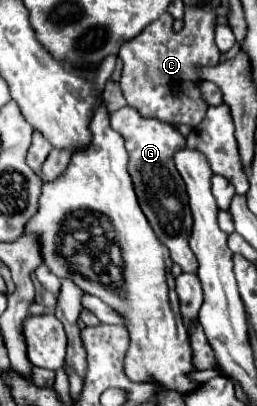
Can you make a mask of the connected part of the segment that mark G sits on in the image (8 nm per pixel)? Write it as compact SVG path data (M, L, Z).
M125 106L111 114L111 126L125 140L125 148L129 154L129 174L133 178L139 206L145 212L151 228L155 230L157 238L169 248L171 260L179 264L183 272L197 272L197 258L189 248L193 216L189 210L185 184L181 182L181 176L173 162L173 154L185 148L185 138L175 126L159 120L145 120L131 106Z

